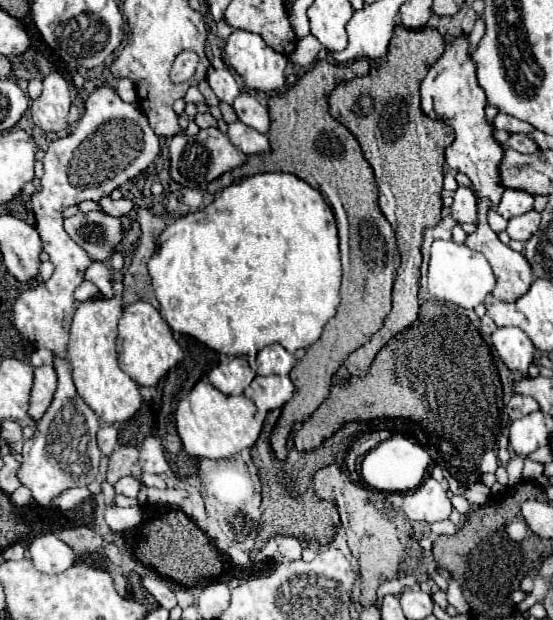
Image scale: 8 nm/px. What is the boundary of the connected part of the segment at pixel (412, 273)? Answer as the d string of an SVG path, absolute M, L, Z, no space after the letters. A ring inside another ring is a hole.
M396 26L386 60L378 68L371 69L364 78L340 82L328 98L330 114L356 136L362 146L364 158L372 164L376 172L374 176L379 207L396 232L401 255L400 268L396 272L392 290L392 312L386 316L384 326L370 338L370 342L348 356L346 370L352 376L364 376L380 348L392 336L406 330L416 320L420 309L420 246L423 243L424 230L440 222L440 210L443 207L440 192L443 190L444 180L444 150L454 140L454 130L444 122L430 120L426 118L426 114L422 114L418 88L428 74L428 68L442 56L444 48L446 42L434 28L406 30L404 26Z

